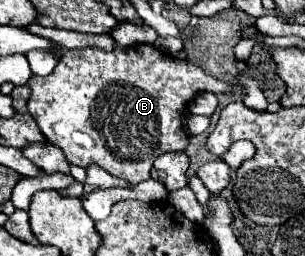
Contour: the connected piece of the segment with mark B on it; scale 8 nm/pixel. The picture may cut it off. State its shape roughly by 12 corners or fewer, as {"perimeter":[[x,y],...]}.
{"perimeter":[[152,44],[68,50],[28,100],[70,164],[130,184],[228,82]]}

